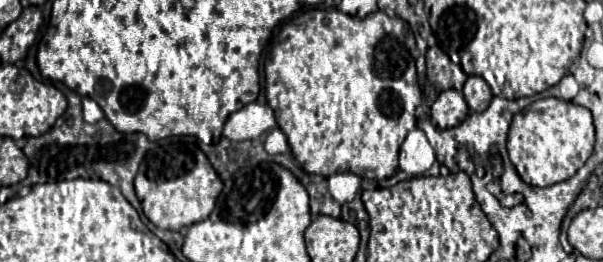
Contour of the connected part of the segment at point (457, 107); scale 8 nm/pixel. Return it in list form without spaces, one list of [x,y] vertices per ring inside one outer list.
[[[456,89],[442,91],[434,105],[430,107],[430,120],[438,129],[450,129],[460,125],[468,115],[468,105],[464,95]]]

